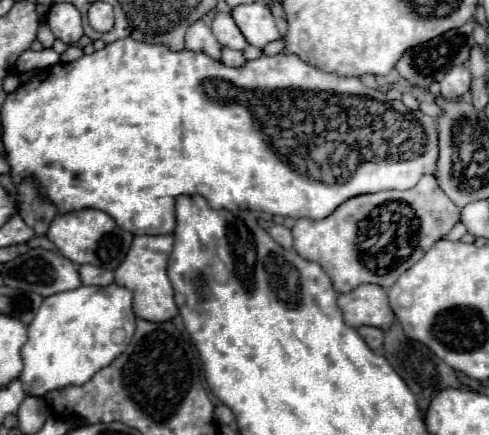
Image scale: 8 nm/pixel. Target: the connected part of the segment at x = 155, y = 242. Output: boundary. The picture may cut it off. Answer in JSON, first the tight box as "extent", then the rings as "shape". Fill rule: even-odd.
{"extent":[114,235,178,323],"shape":[[[172,235],[134,237],[130,245],[130,253],[126,253],[126,261],[122,261],[122,265],[114,271],[114,283],[134,293],[134,313],[140,319],[162,323],[178,315],[178,307],[174,303],[174,291],[166,275],[166,263],[172,251],[172,243],[174,243]]]}

